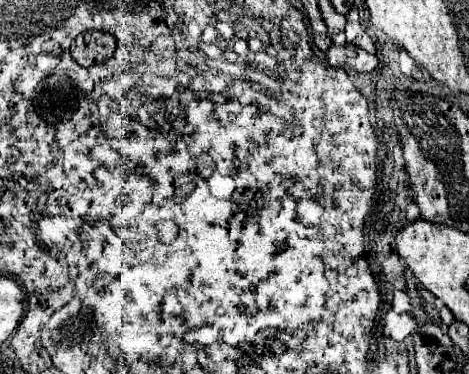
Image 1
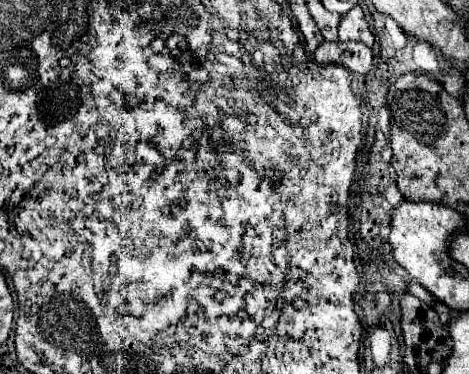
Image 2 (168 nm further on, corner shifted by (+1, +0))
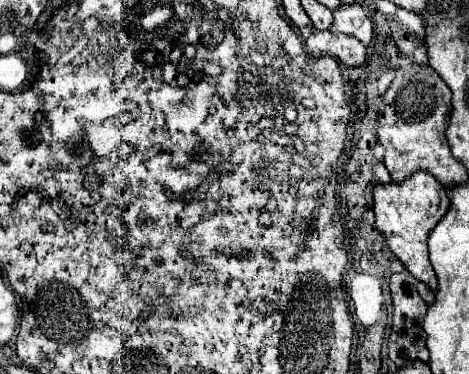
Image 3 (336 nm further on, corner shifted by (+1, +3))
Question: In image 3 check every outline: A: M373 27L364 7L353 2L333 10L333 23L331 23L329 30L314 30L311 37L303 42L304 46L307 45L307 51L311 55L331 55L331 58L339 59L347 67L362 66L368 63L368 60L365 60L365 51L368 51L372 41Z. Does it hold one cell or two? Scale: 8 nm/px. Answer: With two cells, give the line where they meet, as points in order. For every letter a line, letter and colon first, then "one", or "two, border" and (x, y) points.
A: two, border (327, 30), (355, 36), (367, 48)

